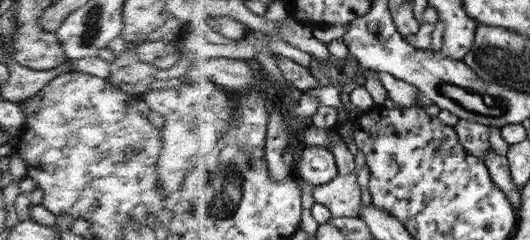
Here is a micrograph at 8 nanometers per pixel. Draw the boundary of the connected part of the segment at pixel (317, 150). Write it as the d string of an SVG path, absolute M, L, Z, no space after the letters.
M316 146L305 148L292 170L299 179L318 187L331 183L341 175L338 158L331 149Z

